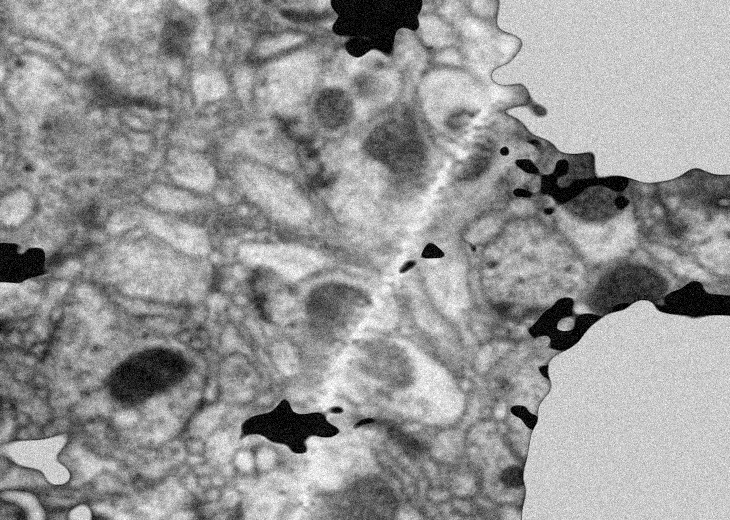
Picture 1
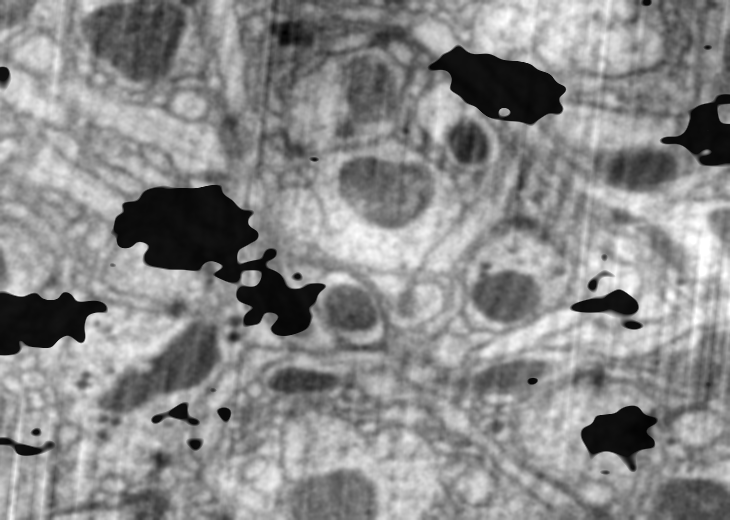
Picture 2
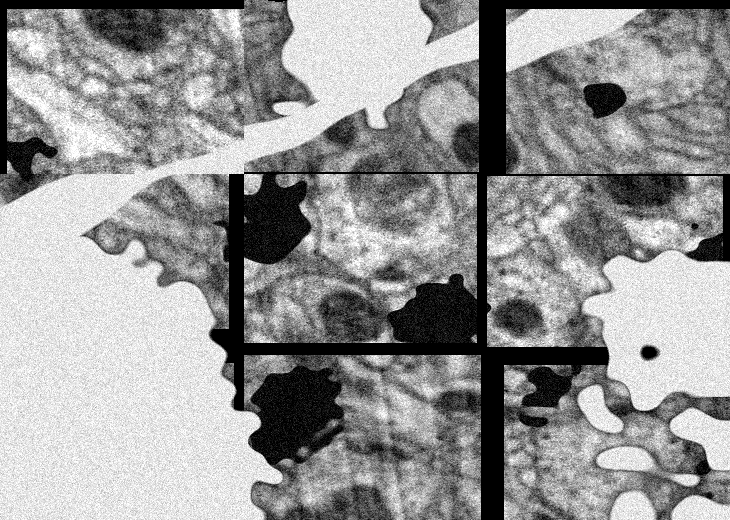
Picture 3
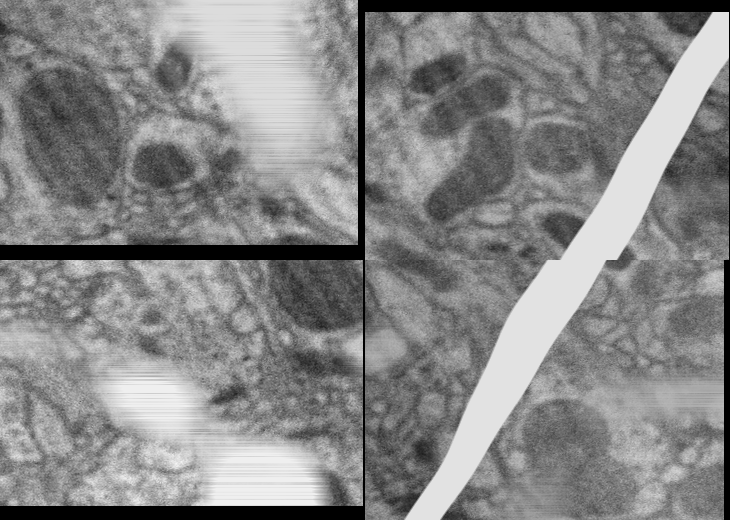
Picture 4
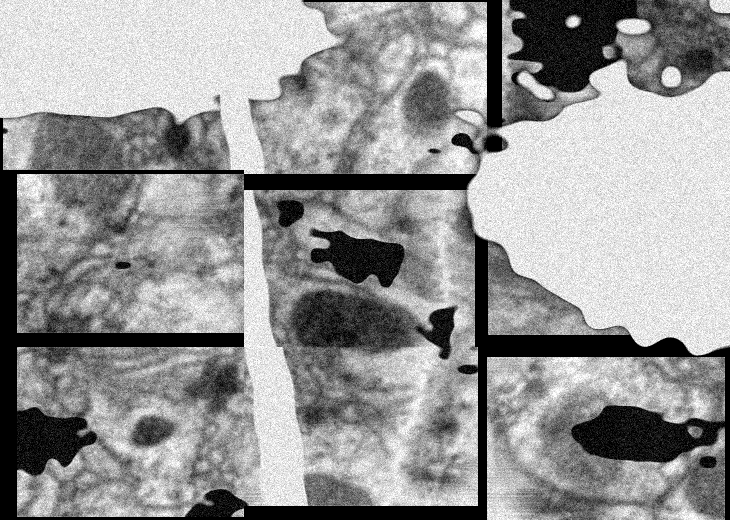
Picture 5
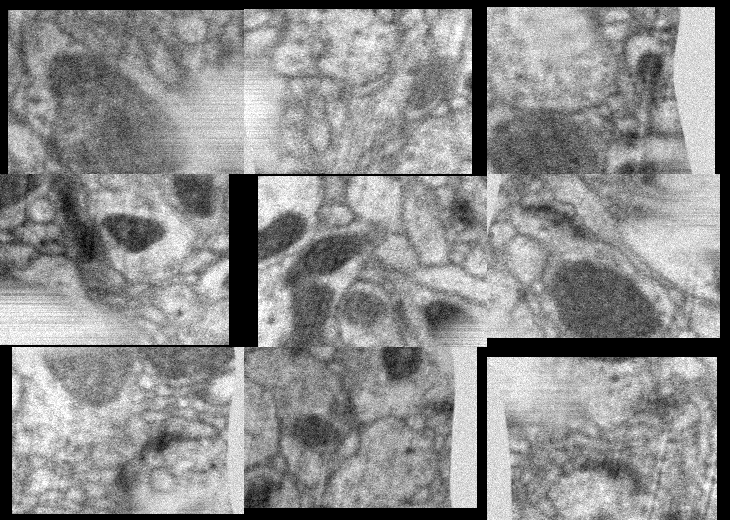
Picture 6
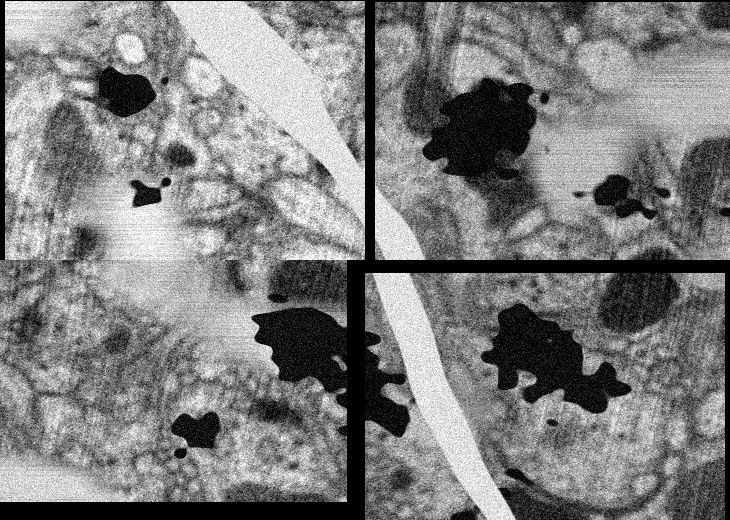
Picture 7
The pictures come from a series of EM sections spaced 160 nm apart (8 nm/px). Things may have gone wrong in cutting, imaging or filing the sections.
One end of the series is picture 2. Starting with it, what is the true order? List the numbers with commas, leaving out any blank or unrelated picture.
2, 3, 1, 7, 5, 4, 6

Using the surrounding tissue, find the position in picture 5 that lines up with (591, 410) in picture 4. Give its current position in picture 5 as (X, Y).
(611, 396)

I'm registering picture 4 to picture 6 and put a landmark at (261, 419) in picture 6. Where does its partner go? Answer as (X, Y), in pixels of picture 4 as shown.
(17, 403)

